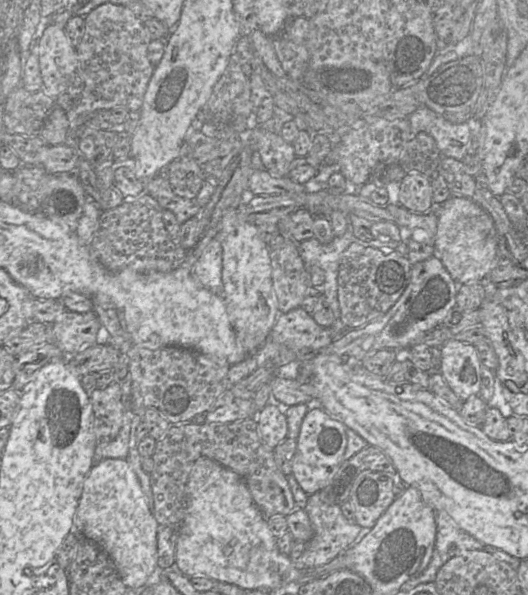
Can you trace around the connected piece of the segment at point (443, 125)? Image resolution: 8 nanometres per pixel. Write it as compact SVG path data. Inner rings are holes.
M426 106L409 117L412 139L420 132L432 136L443 156L463 161L472 140L471 124L454 124Z

